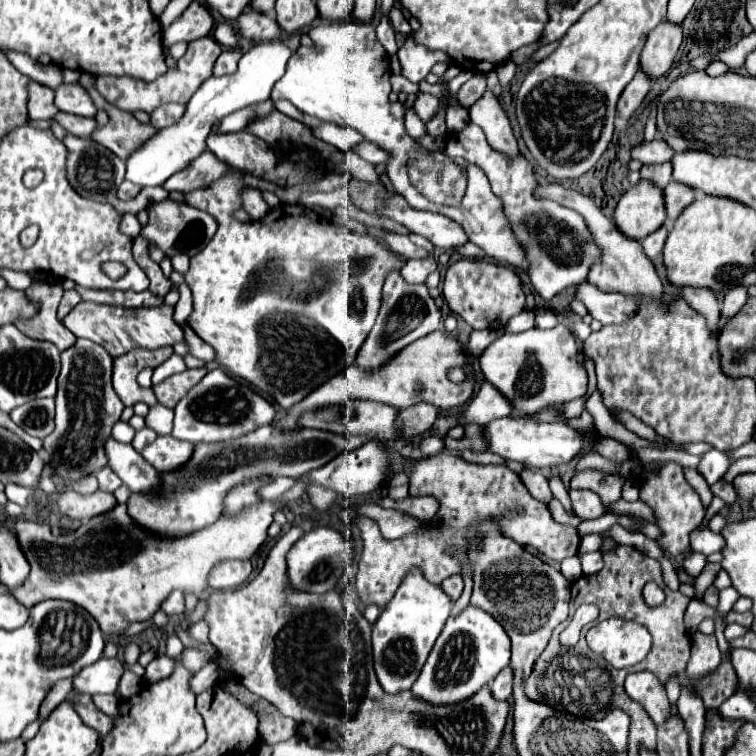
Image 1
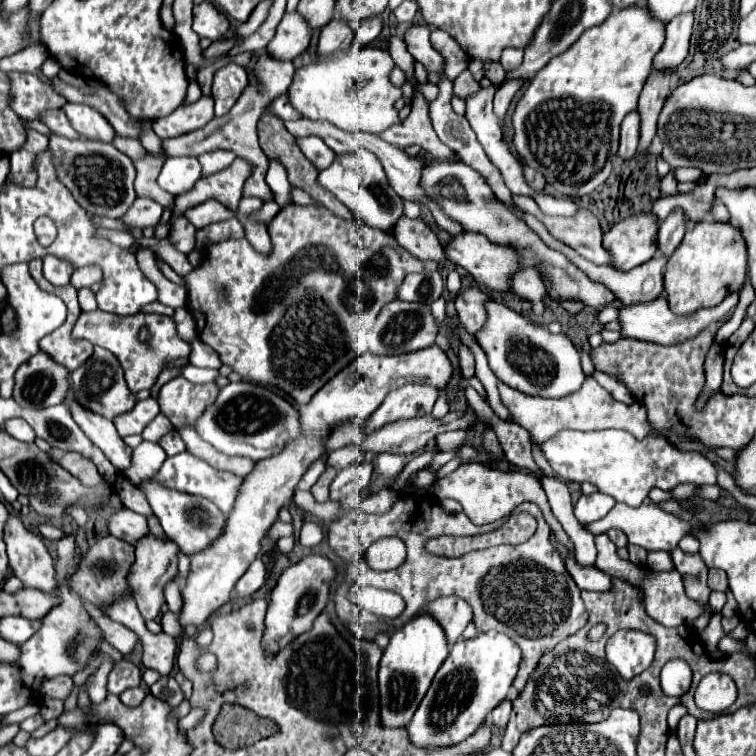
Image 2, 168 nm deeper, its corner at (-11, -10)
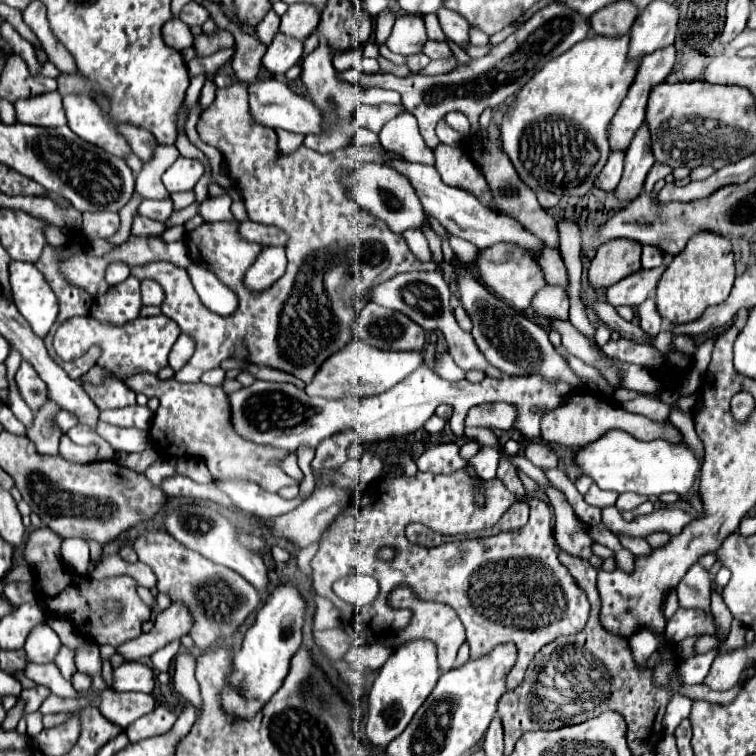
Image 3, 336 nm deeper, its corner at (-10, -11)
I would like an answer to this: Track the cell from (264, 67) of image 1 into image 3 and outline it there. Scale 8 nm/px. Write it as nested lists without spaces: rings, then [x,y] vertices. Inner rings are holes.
[[[179,157],[165,173],[163,173],[163,185],[169,193],[177,191],[191,191],[199,177],[203,175],[205,167],[199,159],[187,159]]]

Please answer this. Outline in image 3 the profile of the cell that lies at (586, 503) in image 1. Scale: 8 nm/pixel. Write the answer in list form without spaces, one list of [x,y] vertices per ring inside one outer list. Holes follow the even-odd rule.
[[[591,485],[589,493],[585,495],[585,501],[587,501],[589,505],[593,505],[593,507],[605,509],[605,507],[613,507],[613,505],[615,505],[617,495],[615,495],[615,491],[603,491],[603,489]]]

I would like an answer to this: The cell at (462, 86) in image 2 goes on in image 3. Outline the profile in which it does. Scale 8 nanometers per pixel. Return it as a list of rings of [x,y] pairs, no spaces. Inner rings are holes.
[[[427,41],[425,47],[423,47],[423,53],[429,55],[431,59],[439,59],[439,57],[445,57],[449,53],[449,47],[447,43],[437,43],[437,41]]]

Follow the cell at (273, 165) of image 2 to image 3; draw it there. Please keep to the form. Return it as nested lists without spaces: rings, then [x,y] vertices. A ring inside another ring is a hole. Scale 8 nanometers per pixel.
[[[277,129],[277,135],[279,135],[279,153],[281,155],[291,155],[293,151],[297,151],[303,145],[303,139],[305,139],[305,135],[289,133],[283,129]]]

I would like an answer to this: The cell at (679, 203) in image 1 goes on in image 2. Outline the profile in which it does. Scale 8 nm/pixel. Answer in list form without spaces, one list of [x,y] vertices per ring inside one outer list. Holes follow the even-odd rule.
[[[676,210],[676,212],[672,212],[660,226],[658,226],[658,240],[656,240],[656,244],[658,244],[658,250],[666,256],[666,258],[670,258],[672,256],[672,252],[678,248],[678,244],[682,242],[682,238],[684,238],[684,232],[686,232],[686,218],[684,218],[684,214],[680,212],[680,210]]]

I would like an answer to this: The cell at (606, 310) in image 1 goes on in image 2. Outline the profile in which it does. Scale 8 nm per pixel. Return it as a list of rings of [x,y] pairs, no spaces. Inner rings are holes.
[[[732,292],[728,294],[718,306],[714,308],[704,308],[704,310],[698,310],[694,314],[688,314],[688,316],[676,316],[670,308],[668,308],[668,302],[664,300],[664,296],[660,296],[658,300],[654,302],[648,302],[648,304],[632,304],[632,306],[624,306],[620,310],[620,316],[618,320],[622,322],[622,336],[626,338],[636,338],[636,340],[648,340],[648,342],[656,342],[656,344],[678,344],[678,342],[684,342],[688,338],[694,338],[696,334],[700,334],[704,328],[708,328],[712,322],[718,324],[722,322],[738,304],[738,296],[740,292]]]

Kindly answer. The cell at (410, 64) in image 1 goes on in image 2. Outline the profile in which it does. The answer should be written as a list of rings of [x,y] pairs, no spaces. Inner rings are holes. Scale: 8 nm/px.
[[[412,24],[404,32],[404,44],[408,52],[426,66],[428,72],[440,72],[444,70],[444,60],[442,56],[434,50],[430,44],[430,28],[426,24]]]

